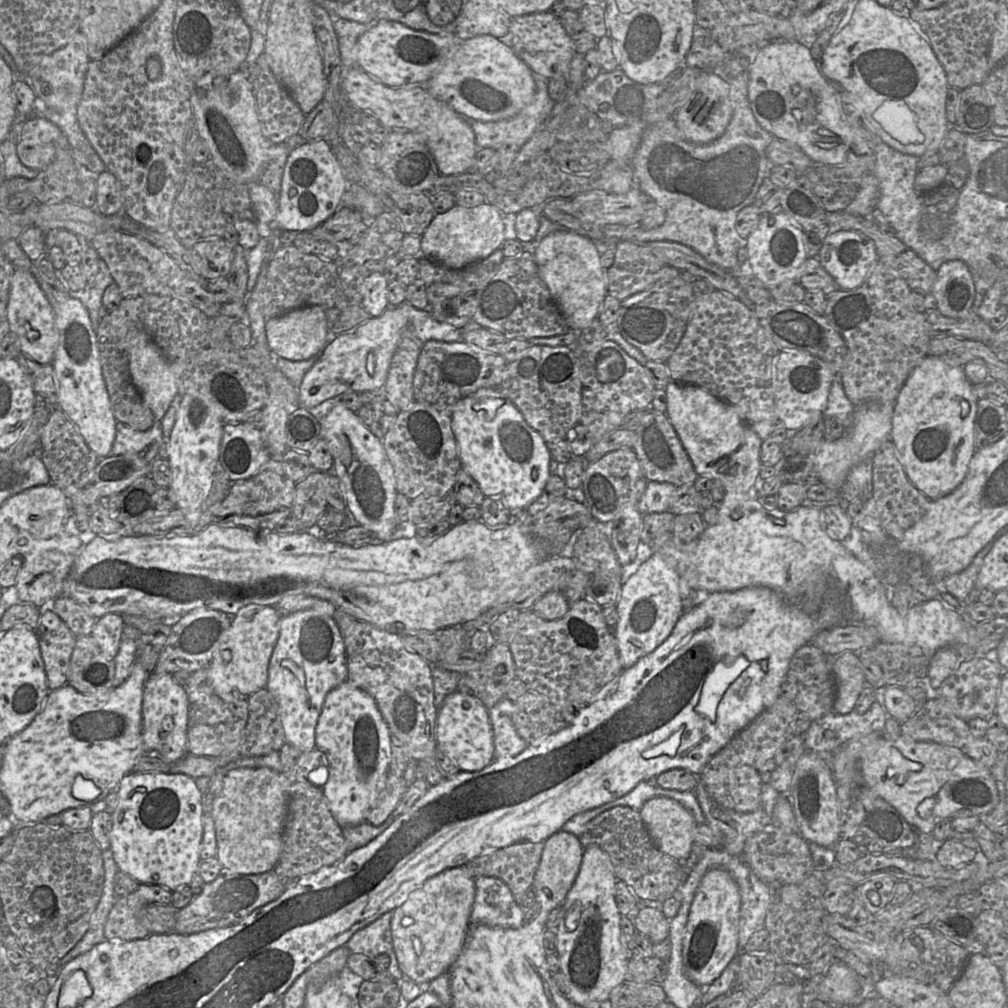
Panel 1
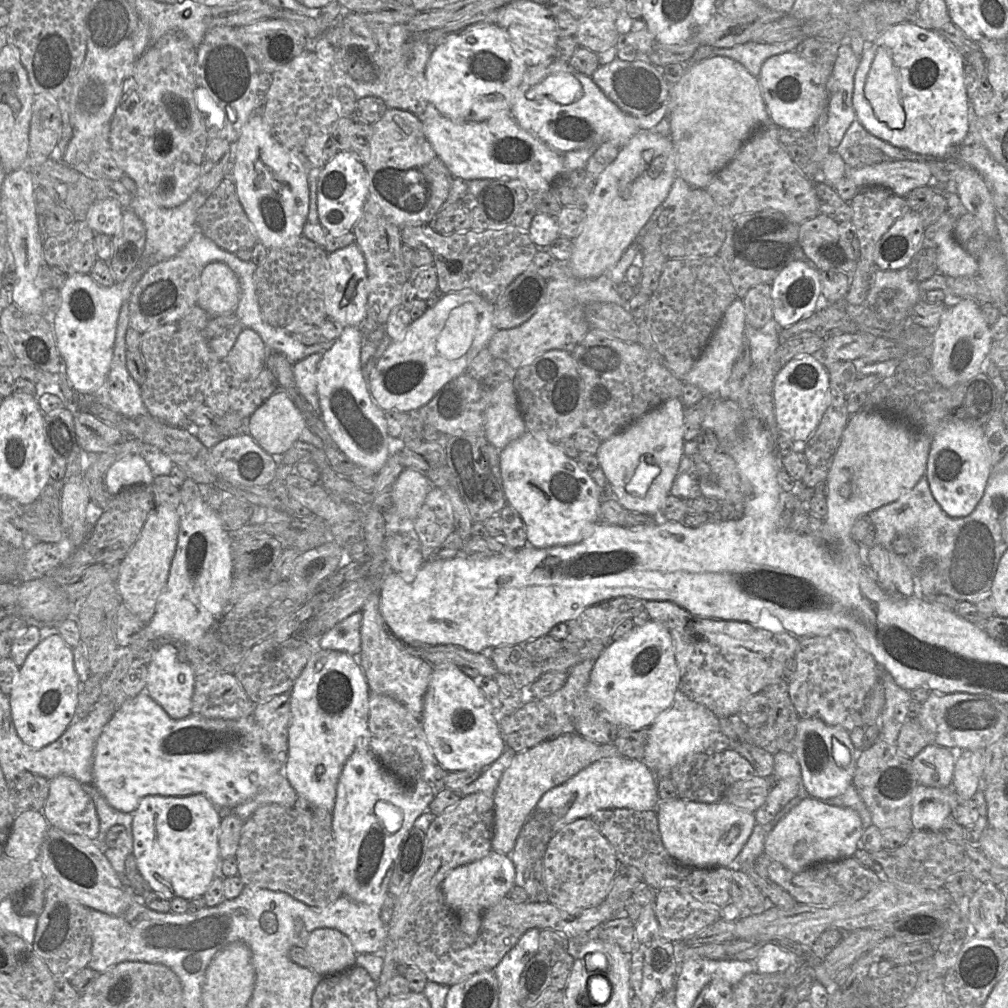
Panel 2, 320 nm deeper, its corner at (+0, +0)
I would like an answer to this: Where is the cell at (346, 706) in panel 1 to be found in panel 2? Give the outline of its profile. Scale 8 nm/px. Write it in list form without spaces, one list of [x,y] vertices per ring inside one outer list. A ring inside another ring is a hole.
[[[355,749],[341,771],[331,812],[342,895],[364,902],[378,892],[403,839],[433,797],[424,780],[409,785],[386,770],[370,750]]]

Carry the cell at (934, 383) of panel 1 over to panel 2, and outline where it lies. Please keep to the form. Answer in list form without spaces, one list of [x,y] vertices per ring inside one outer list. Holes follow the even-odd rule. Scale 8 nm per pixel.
[[[948,422],[931,437],[925,476],[933,497],[948,516],[971,514],[982,499],[991,474],[983,428],[972,423]]]

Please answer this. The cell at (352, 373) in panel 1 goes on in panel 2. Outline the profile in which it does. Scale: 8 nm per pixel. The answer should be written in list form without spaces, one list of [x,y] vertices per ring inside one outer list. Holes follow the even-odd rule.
[[[465,289],[446,294],[408,327],[402,340],[392,341],[368,378],[374,401],[383,411],[416,412],[451,380],[464,374],[498,329],[493,325],[494,303]]]

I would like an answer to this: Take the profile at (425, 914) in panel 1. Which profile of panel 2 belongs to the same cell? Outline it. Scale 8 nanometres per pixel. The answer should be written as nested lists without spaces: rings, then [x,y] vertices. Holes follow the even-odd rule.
[[[491,850],[483,858],[451,870],[442,882],[441,890],[446,904],[457,916],[460,930],[476,938],[485,910],[507,896],[515,885],[515,867],[509,855]]]

